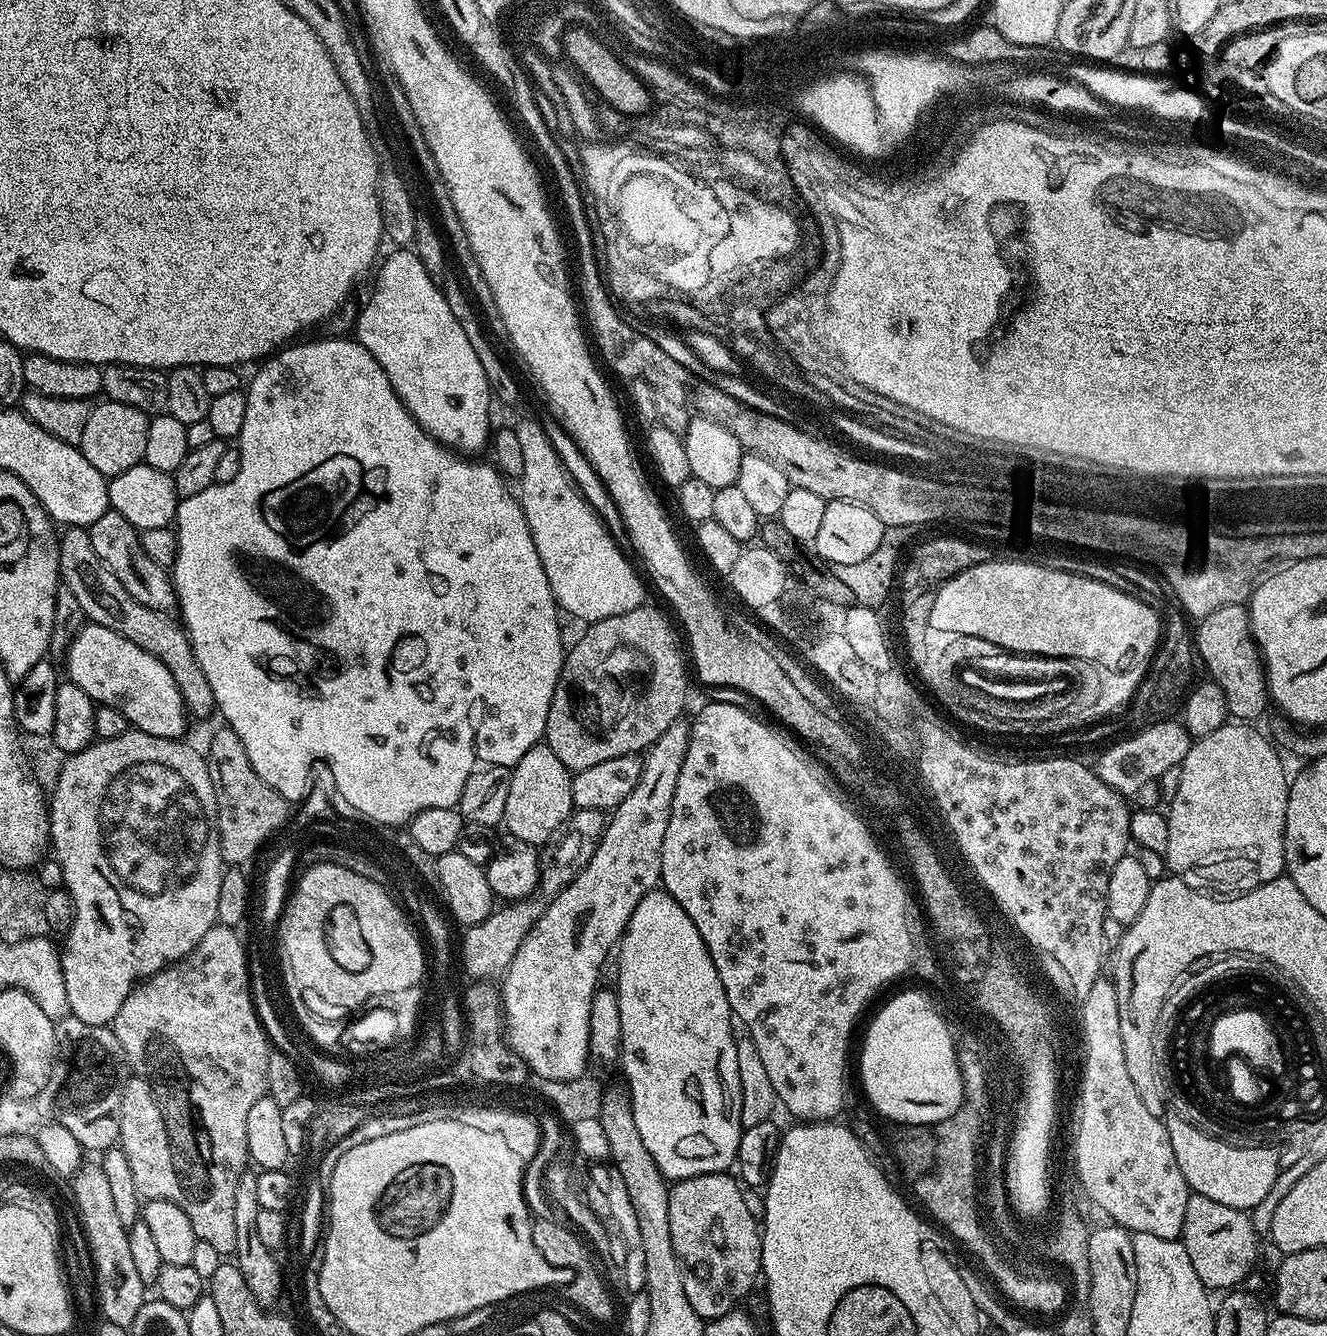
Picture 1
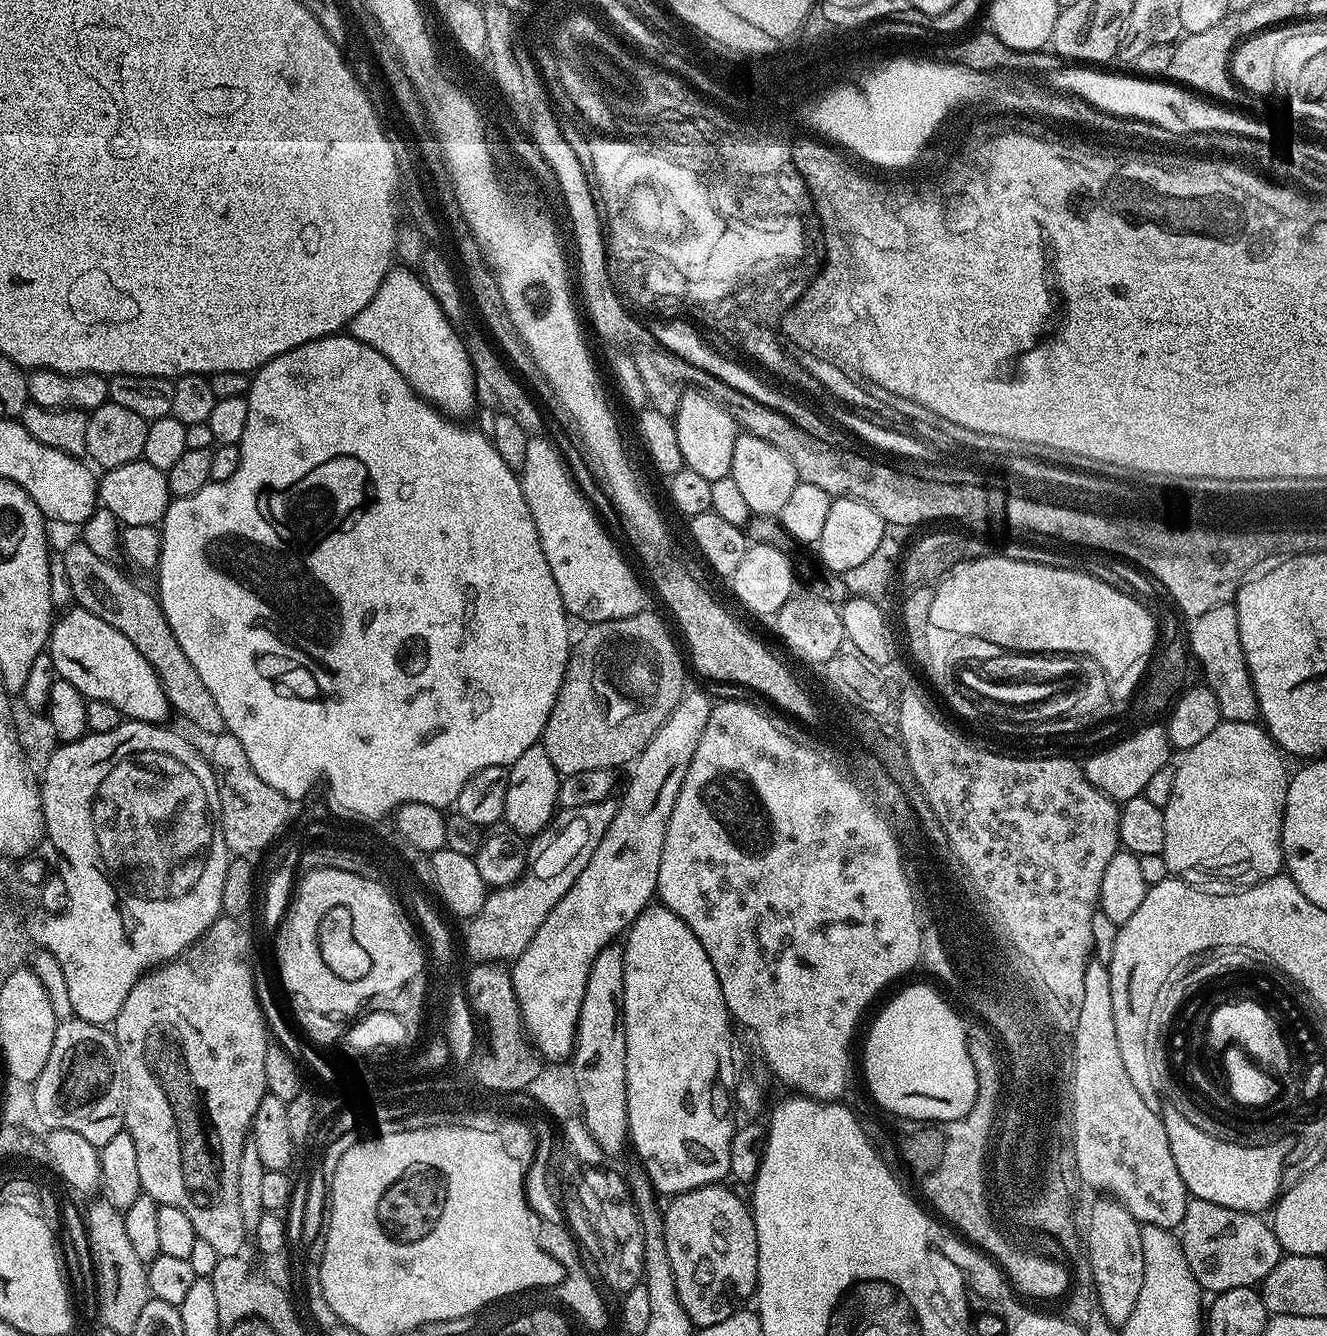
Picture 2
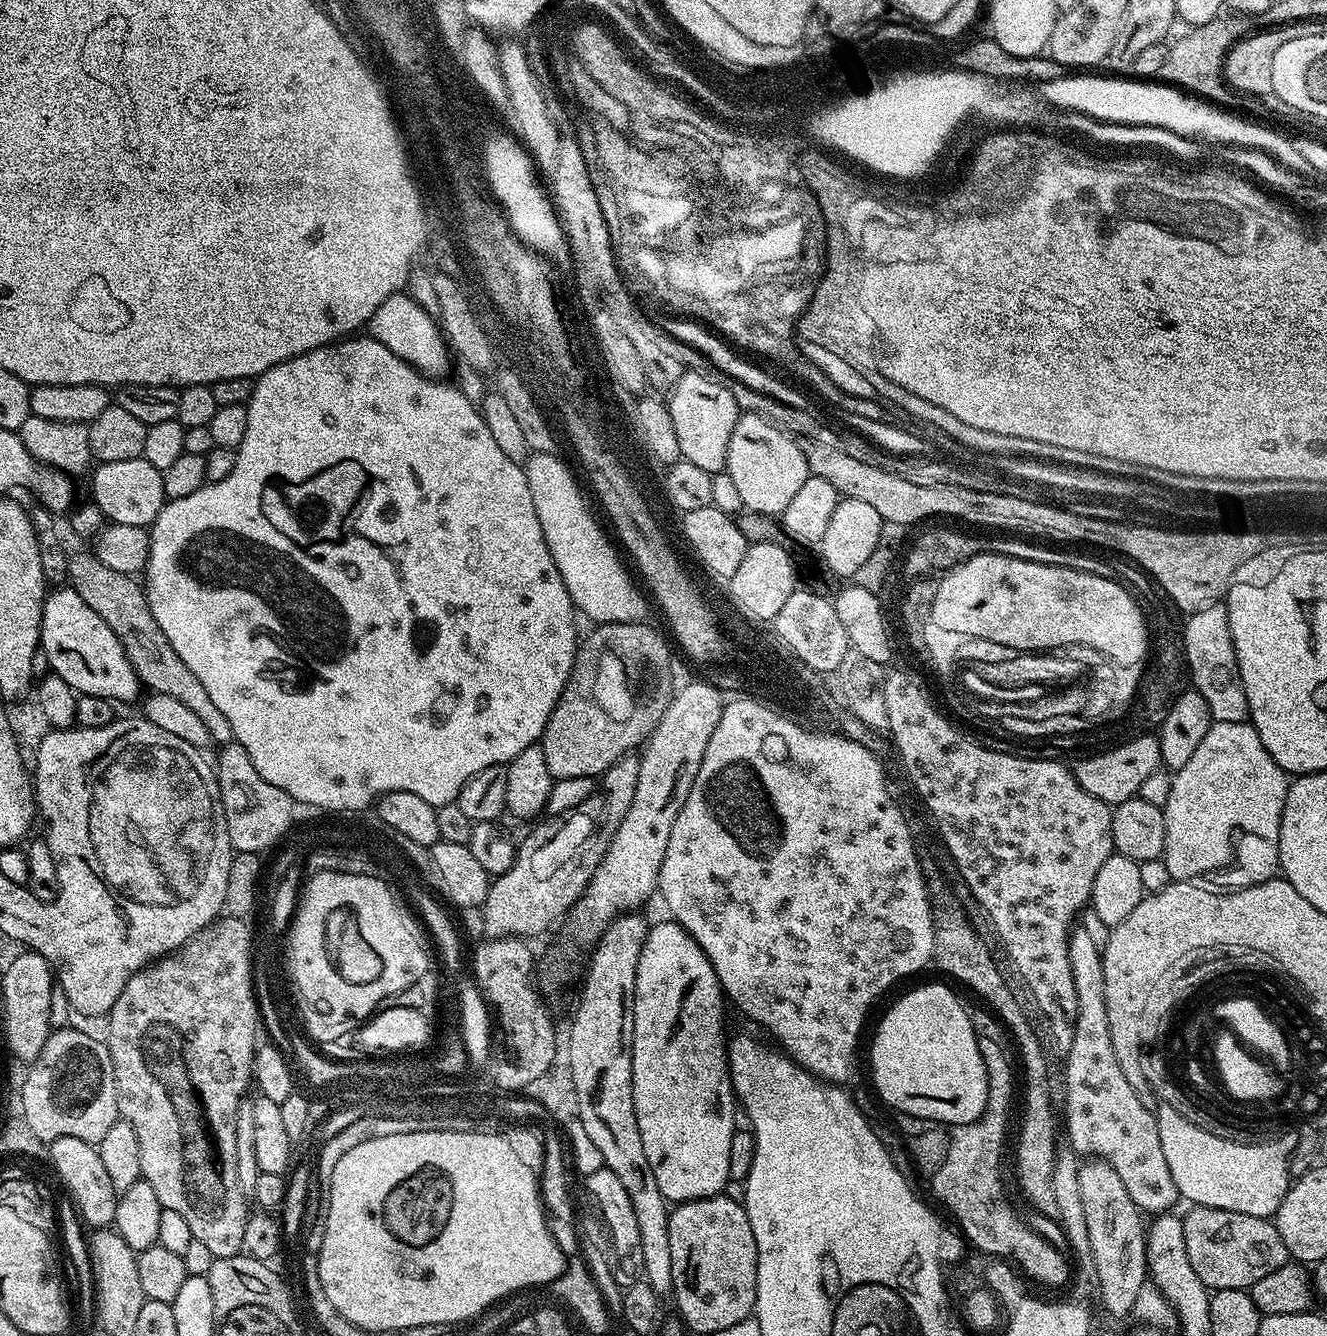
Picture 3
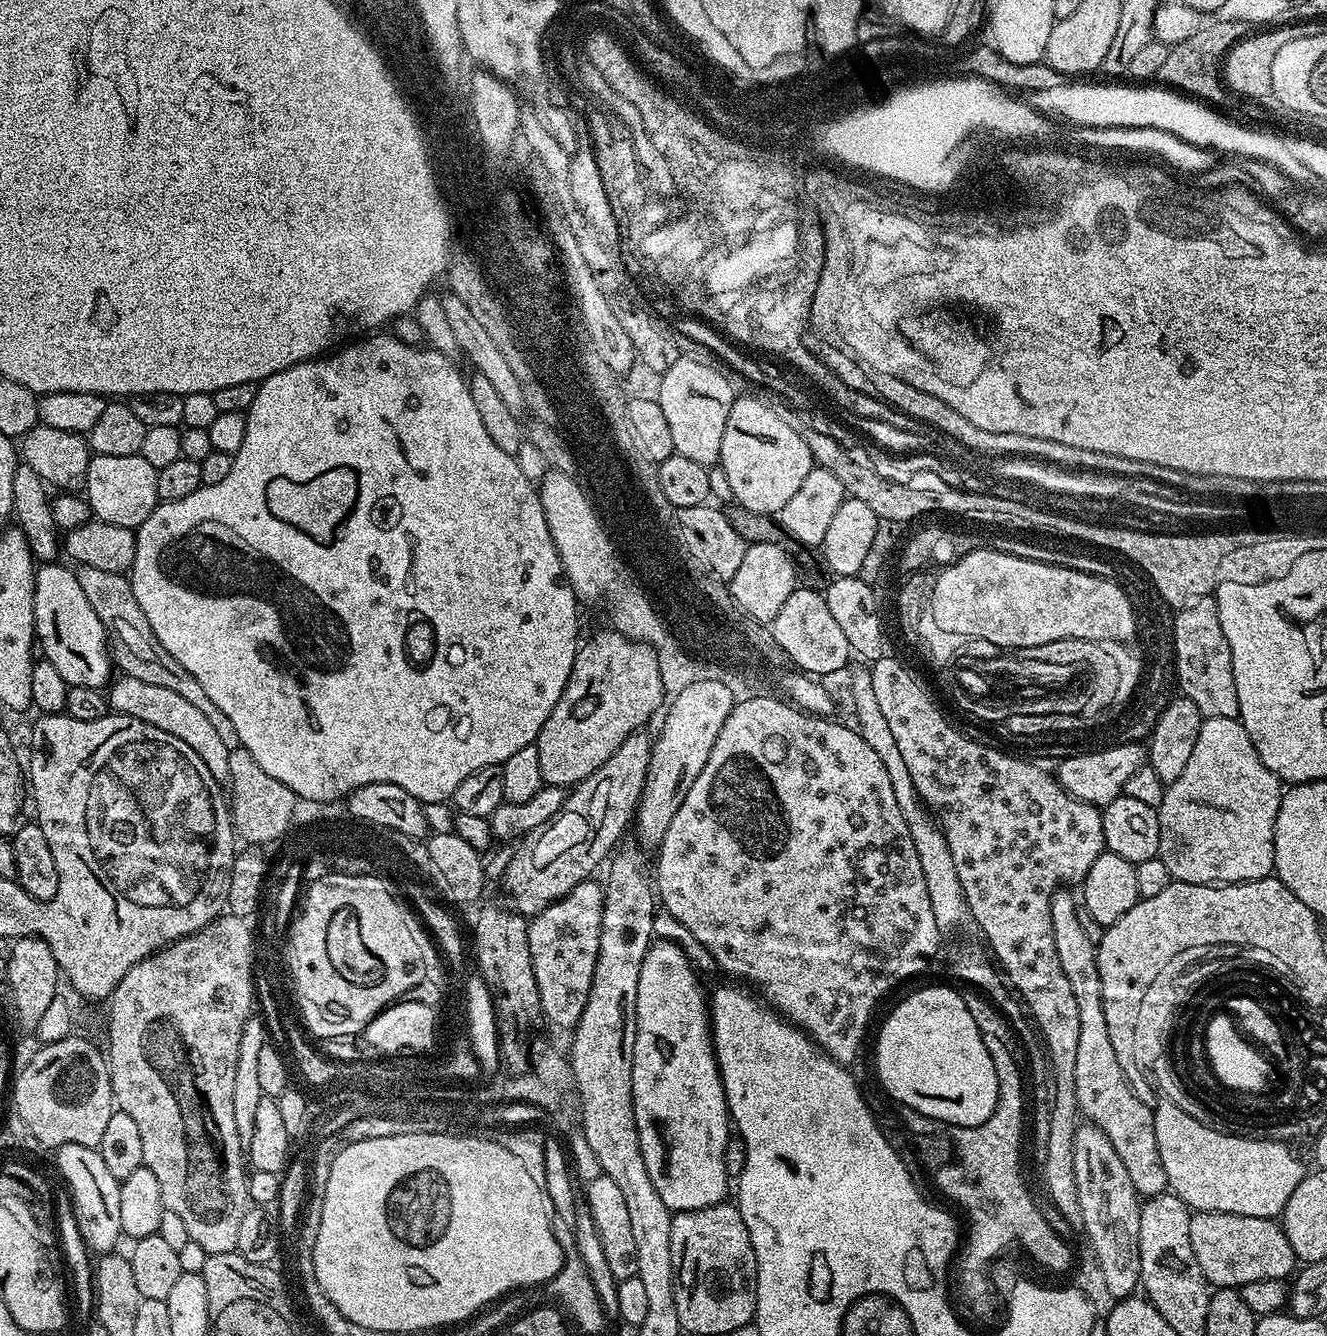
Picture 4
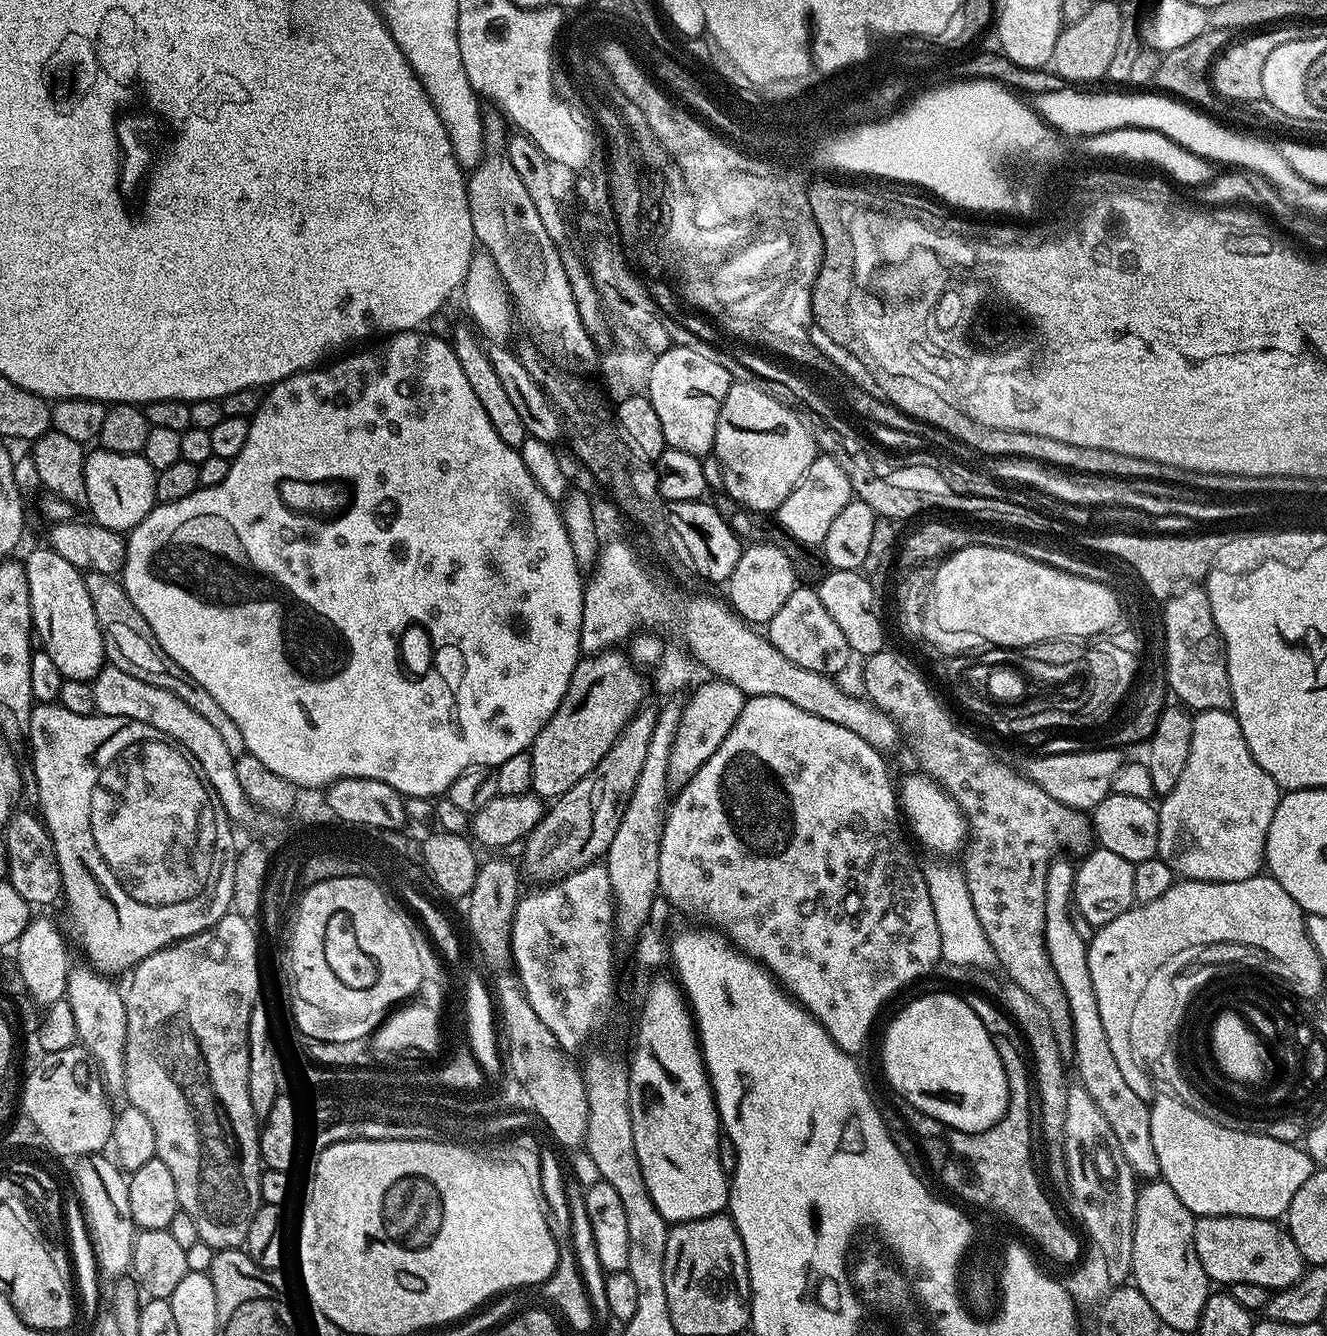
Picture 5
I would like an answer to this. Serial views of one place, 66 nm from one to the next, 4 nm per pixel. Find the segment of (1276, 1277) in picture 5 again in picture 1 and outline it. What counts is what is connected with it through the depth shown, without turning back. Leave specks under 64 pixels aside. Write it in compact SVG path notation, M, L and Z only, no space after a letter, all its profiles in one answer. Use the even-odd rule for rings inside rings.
M1192 1194L1186 1202L1180 1240L1186 1246L1186 1254L1190 1254L1190 1262L1194 1262L1194 1270L1198 1278L1202 1278L1205 1288L1232 1290L1243 1285L1240 1283L1251 1274L1260 1256L1262 1236L1255 1232L1245 1209L1222 1206L1222 1202L1214 1202L1214 1198Z

